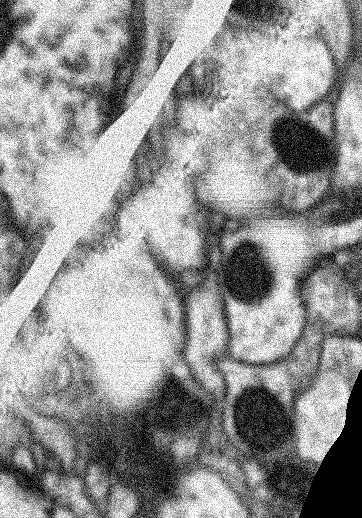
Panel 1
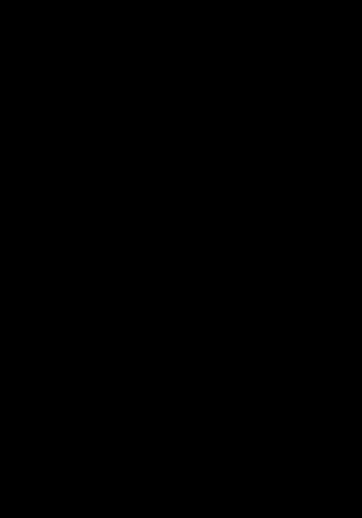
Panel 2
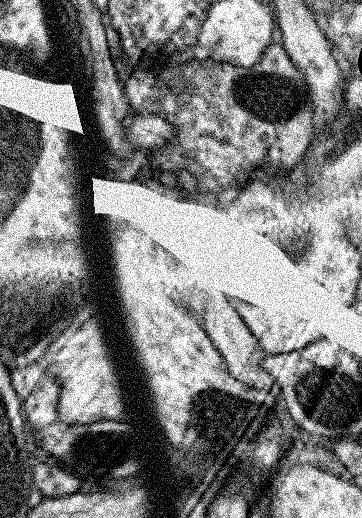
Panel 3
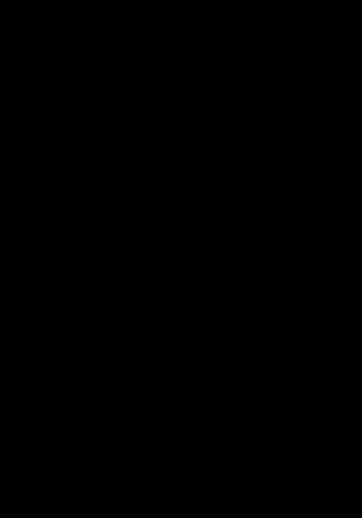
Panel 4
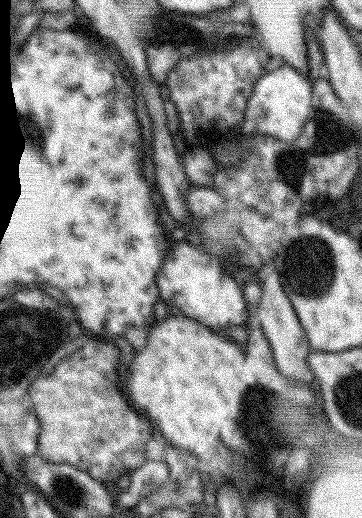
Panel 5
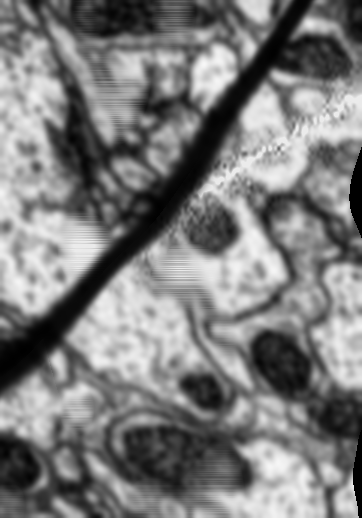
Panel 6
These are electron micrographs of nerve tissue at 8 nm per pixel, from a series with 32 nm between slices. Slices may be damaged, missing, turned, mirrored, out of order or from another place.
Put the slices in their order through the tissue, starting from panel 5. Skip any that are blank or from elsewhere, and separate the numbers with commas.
5, 3, 1, 6

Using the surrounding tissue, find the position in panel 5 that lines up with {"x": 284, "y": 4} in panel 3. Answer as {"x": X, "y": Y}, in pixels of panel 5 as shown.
{"x": 331, "y": 41}

